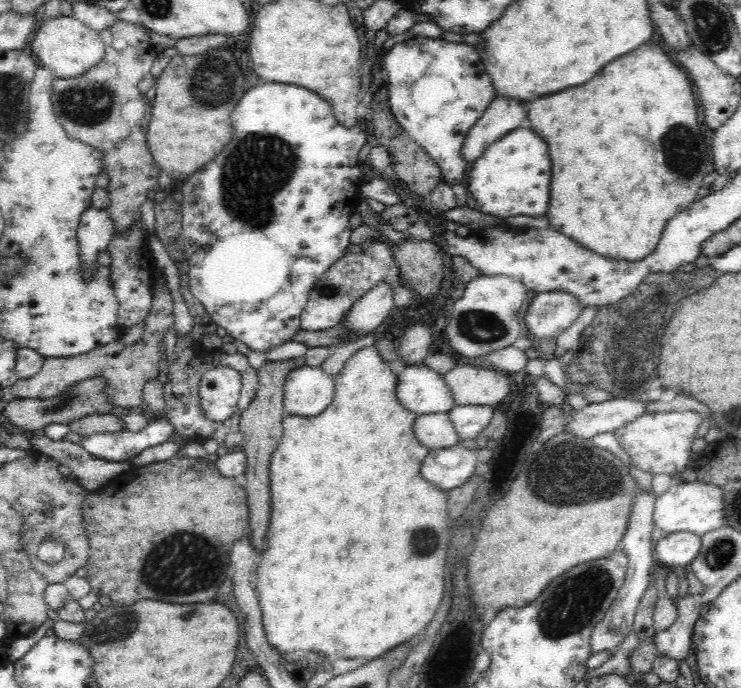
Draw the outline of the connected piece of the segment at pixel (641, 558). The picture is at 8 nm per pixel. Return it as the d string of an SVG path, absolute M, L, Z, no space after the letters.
M639 490L634 496L634 504L632 504L632 513L630 523L626 530L626 535L620 542L619 547L624 550L629 557L629 565L625 582L616 600L610 605L610 608L605 612L600 622L597 622L589 636L589 644L592 646L592 654L598 654L606 651L617 649L619 644L634 630L635 614L638 610L639 600L642 594L648 588L648 569L655 561L652 540L652 533L656 529L653 522L653 513L655 508L655 497L652 492L644 492Z

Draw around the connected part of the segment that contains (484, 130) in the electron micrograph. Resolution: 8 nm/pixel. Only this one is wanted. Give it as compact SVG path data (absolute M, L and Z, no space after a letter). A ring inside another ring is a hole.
M496 97L468 132L462 146L462 159L472 164L486 148L520 127L526 118L528 114L524 104L514 104L514 100Z

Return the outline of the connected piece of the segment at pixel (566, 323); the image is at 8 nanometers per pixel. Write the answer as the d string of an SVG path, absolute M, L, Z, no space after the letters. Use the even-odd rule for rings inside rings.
M566 291L539 292L528 301L524 314L526 332L532 342L558 340L582 316L585 306Z

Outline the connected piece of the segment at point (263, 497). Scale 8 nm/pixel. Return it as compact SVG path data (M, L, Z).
M305 356L291 358L285 361L269 361L266 359L257 370L257 393L243 412L239 427L243 436L242 450L245 453L247 465L244 471L246 483L242 486L248 503L248 541L254 547L258 558L262 556L267 544L267 530L271 522L271 492L270 492L270 462L275 448L283 434L284 383L290 372L296 367L306 365Z

